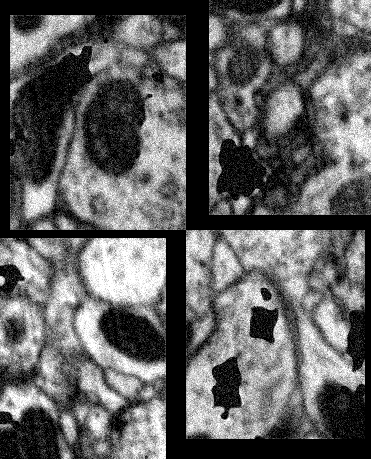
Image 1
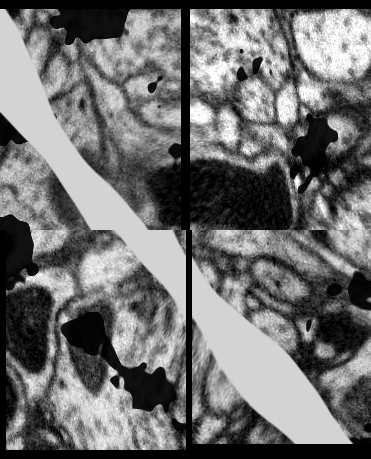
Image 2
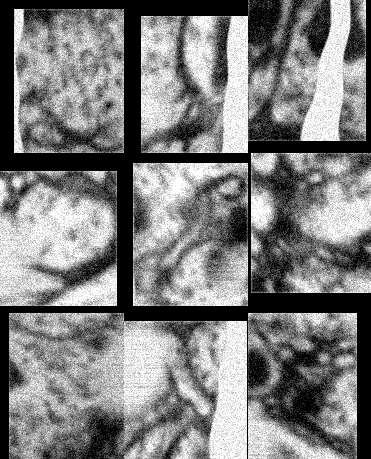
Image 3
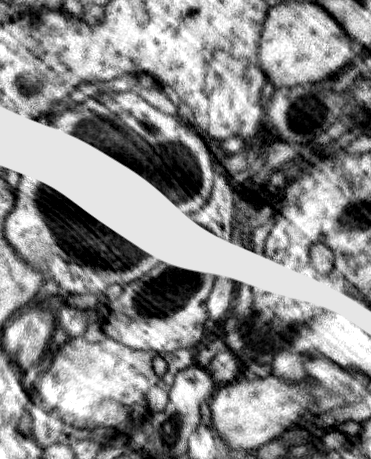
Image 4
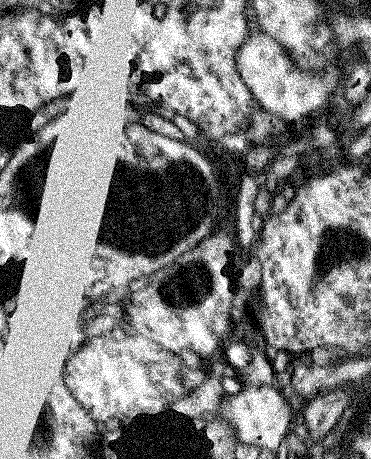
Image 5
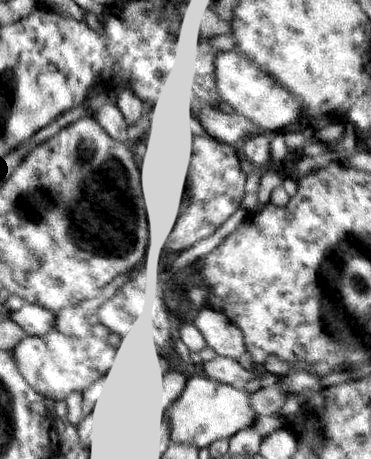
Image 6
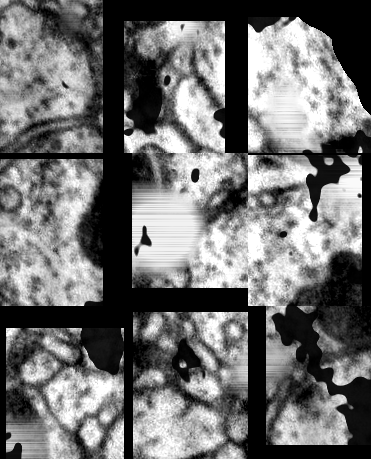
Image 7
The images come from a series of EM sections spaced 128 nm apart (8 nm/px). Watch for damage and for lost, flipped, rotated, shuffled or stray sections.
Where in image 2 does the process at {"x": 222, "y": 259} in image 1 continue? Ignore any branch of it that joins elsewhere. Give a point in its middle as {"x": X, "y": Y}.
{"x": 51, "y": 83}

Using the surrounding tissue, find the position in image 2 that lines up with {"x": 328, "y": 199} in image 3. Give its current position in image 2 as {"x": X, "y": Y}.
{"x": 344, "y": 336}

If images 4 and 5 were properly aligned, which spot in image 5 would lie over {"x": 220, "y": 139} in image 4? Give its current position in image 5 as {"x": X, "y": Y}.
{"x": 236, "y": 145}

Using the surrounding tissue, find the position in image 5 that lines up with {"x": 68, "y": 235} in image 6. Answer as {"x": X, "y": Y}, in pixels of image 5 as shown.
{"x": 118, "y": 238}

